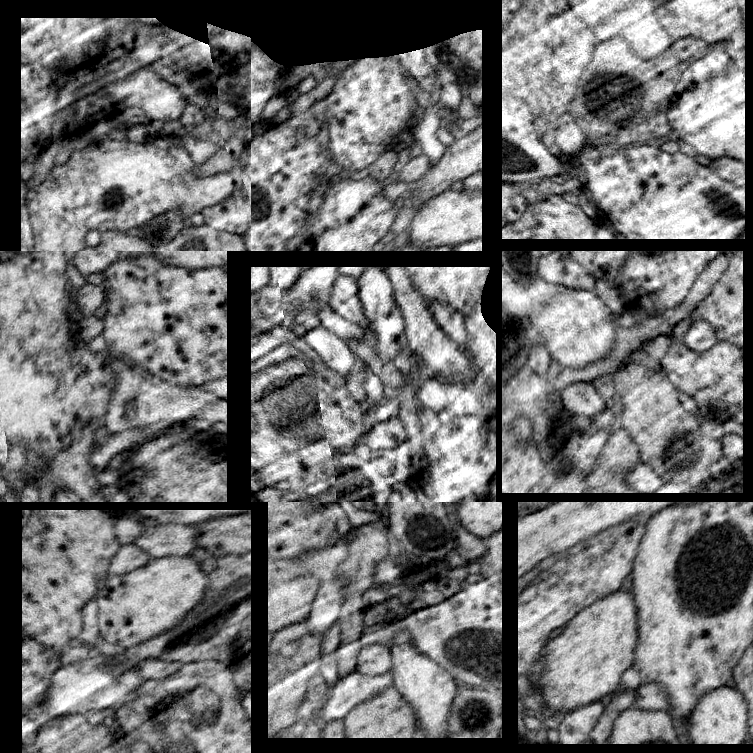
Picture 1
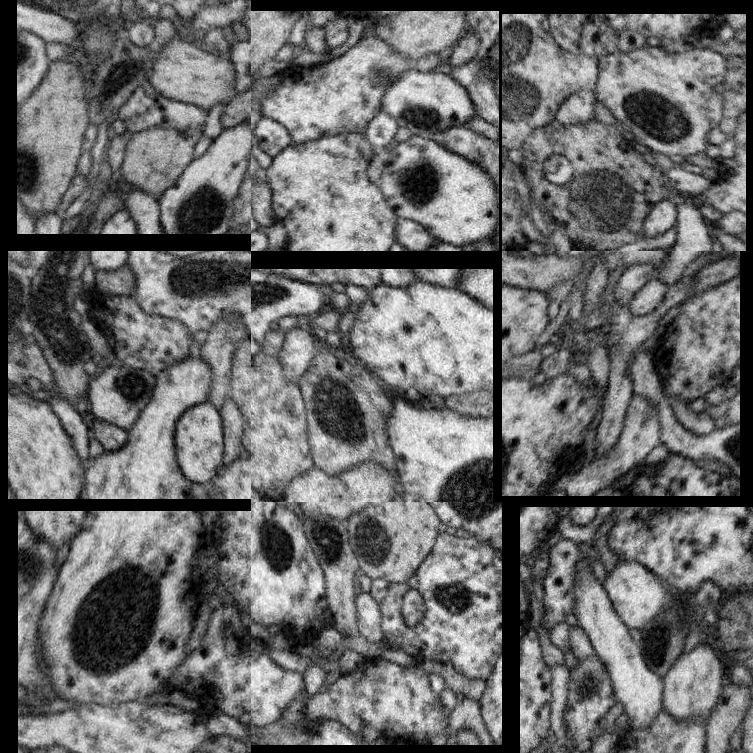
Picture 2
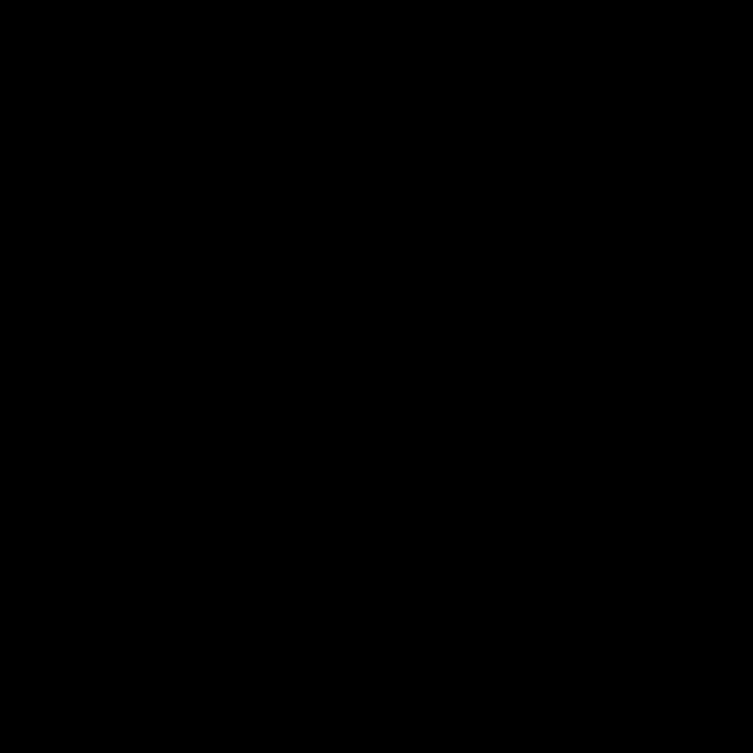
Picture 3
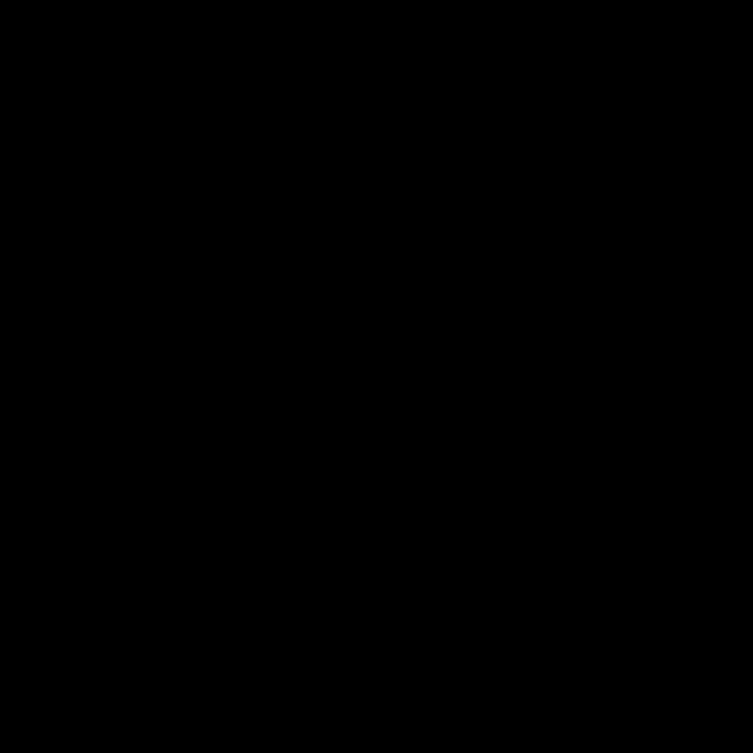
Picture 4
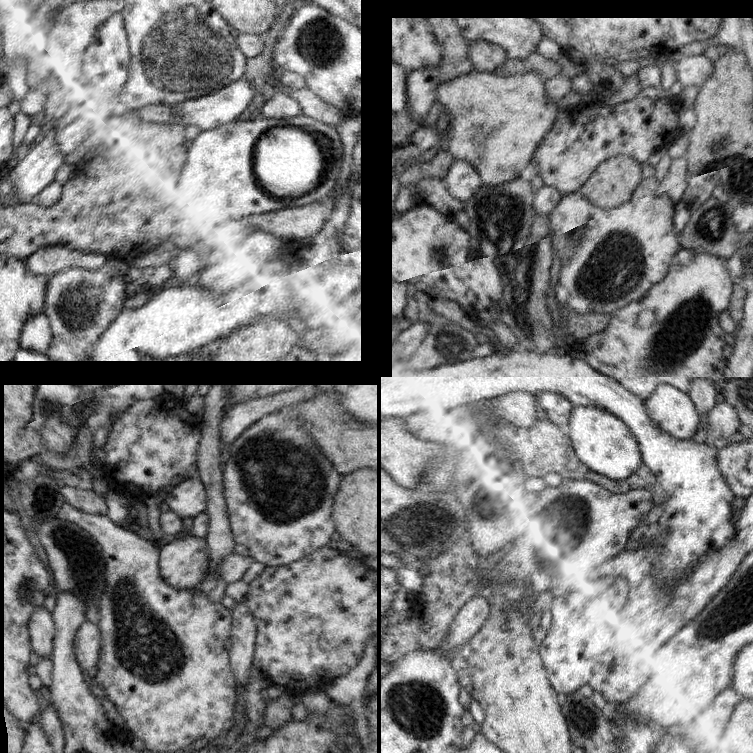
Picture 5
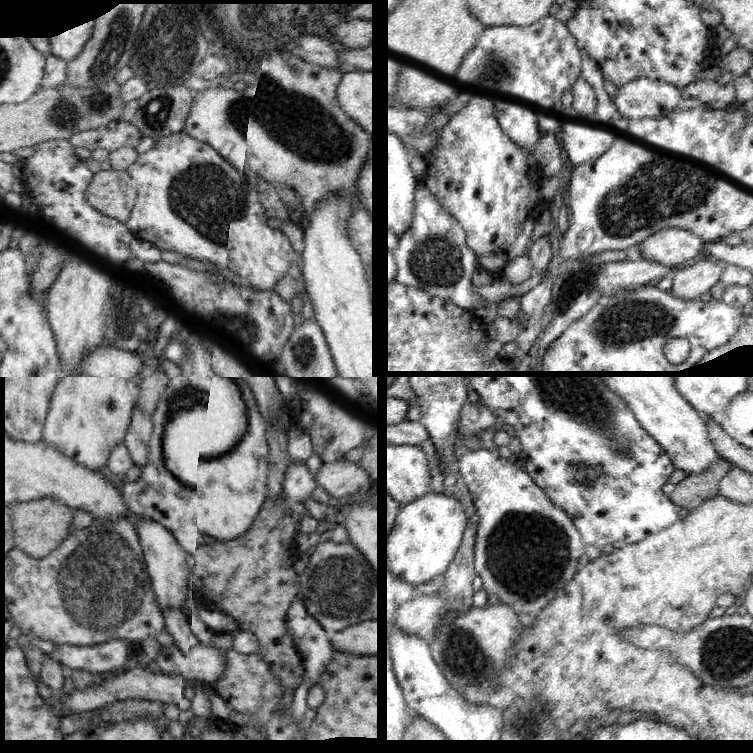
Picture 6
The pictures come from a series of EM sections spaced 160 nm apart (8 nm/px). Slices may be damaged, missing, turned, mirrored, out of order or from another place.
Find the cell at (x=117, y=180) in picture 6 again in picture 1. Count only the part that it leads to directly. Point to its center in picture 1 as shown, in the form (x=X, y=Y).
(x=378, y=733)

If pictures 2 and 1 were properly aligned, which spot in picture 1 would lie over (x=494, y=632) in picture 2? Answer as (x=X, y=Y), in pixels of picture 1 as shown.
(x=315, y=174)

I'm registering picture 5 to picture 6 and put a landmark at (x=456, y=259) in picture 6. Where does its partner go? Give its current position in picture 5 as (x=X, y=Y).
(x=102, y=425)

